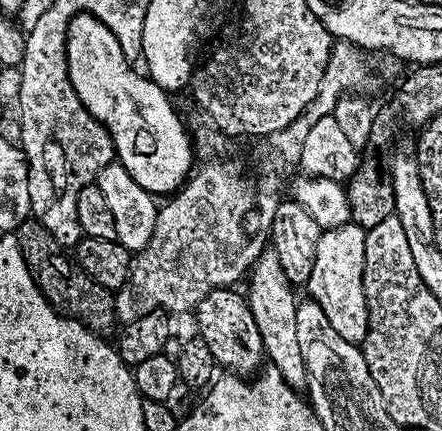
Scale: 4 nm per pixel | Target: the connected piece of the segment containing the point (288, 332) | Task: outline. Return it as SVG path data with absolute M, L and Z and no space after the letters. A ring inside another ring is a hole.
M273 251L259 252L258 260L254 262L248 273L250 293L248 300L252 319L256 319L256 327L260 327L262 352L268 358L269 364L284 375L284 379L293 389L302 391L306 388L306 368L304 355L300 355L300 343L296 343L296 311L298 301L294 293L295 286L290 284L288 275L284 275L284 267L280 267L280 259L276 259Z

